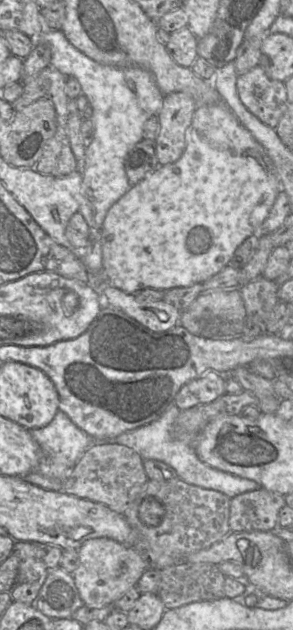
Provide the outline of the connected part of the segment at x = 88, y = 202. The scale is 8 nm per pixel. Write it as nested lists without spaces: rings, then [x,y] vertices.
[[[43,28],[35,42],[45,42],[51,48],[50,65],[65,76],[75,77],[93,110],[94,136],[85,149],[78,212],[89,227],[84,265],[90,273],[102,270],[102,226],[110,207],[131,187],[124,162],[132,147],[143,140],[146,121],[157,115],[164,94],[153,75],[139,66],[116,67],[98,63],[73,46],[59,29]]]

